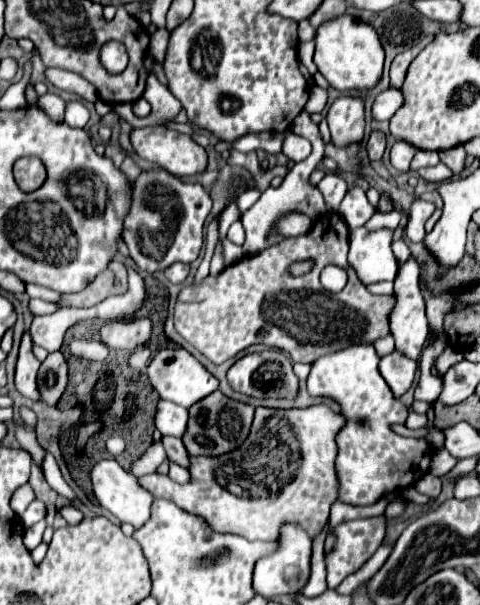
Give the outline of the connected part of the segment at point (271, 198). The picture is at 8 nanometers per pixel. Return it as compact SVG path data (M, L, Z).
M303 110L303 112L295 118L291 130L293 130L295 134L299 134L299 136L305 136L305 138L313 144L313 152L309 154L309 158L305 158L303 162L299 162L299 164L295 164L295 166L291 168L291 172L285 176L285 180L283 180L283 184L281 184L279 188L271 188L271 186L269 186L269 188L261 194L261 198L241 216L245 234L247 234L245 244L243 244L243 254L245 254L245 256L259 254L259 252L263 252L263 248L271 248L271 244L281 244L281 242L285 240L285 236L279 234L279 232L275 230L275 226L277 226L277 222L281 220L281 216L285 216L287 212L301 212L301 214L307 214L307 216L313 218L313 220L317 220L319 216L325 214L325 200L323 200L323 194L319 192L317 186L313 186L313 184L309 182L309 176L311 176L311 172L317 168L317 164L321 162L323 150L325 150L325 142L323 142L323 138L321 138L319 126L309 118L309 112Z

